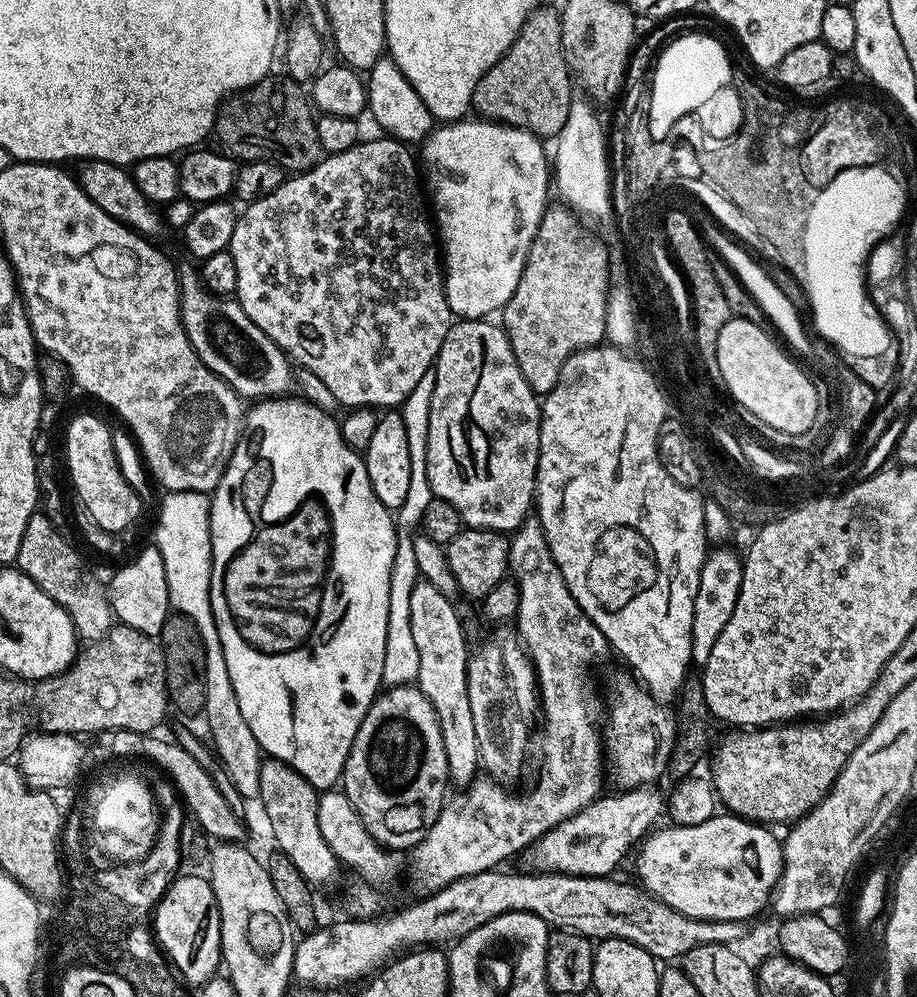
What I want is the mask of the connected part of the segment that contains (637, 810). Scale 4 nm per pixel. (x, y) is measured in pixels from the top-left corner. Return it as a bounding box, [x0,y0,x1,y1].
[529,784,668,876]

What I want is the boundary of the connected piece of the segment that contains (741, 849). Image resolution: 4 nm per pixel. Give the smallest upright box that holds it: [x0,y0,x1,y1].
[635,814,784,922]

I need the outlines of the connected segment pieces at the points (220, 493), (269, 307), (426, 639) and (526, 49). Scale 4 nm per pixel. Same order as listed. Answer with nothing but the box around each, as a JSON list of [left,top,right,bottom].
[[210,398,396,790],[226,138,454,410],[410,579,481,786],[472,7,574,138]]

